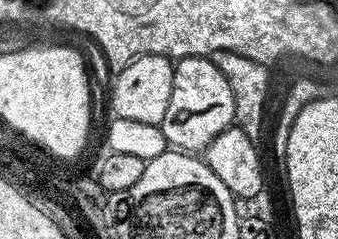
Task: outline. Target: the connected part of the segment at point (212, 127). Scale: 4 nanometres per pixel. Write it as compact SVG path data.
M212 57L203 58L179 58L176 59L173 68L173 87L171 88L171 100L167 100L167 112L163 115L160 128L170 147L182 152L201 152L215 140L224 130L234 125L235 96L231 96L231 84L227 84L227 76L219 72Z

